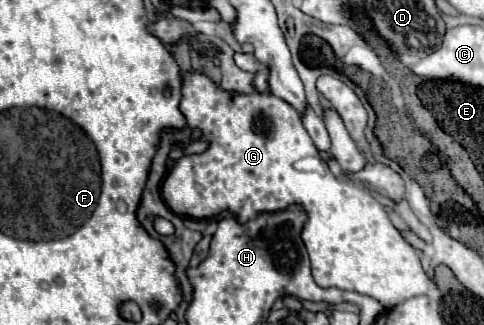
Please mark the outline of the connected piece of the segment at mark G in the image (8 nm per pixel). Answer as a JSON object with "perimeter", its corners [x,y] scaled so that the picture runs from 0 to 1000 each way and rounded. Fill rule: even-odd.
{"perimeter":[[[388,225],[376,249],[372,342],[384,354],[388,391],[409,391],[421,409],[434,452],[413,477],[376,483],[343,538],[335,563],[335,606],[364,662],[434,674],[471,643],[492,662],[496,686],[504,686],[525,674],[537,649],[574,649],[595,637],[595,625],[620,625],[636,649],[636,698],[628,698],[624,735],[640,778],[649,865],[661,883],[740,895],[773,914],[798,951],[810,951],[839,920],[880,908],[884,889],[901,883],[901,871],[872,828],[864,778],[814,698],[785,618],[740,569],[690,551],[674,498],[651,480],[657,458],[628,403],[620,354],[603,323],[566,292],[475,292],[446,268],[426,231]],[[529,366],[554,366],[558,397],[529,403]]]}

